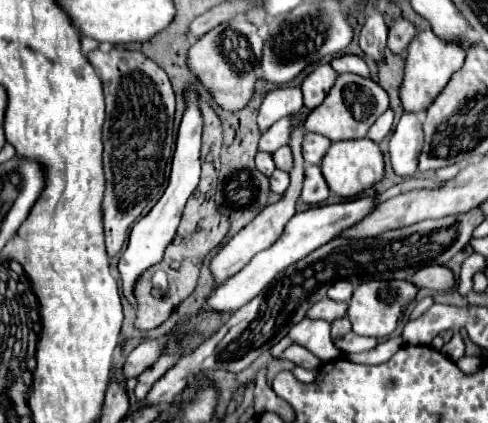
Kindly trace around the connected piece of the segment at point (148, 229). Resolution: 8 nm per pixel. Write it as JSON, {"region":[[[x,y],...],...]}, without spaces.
{"region":[[[192,90],[186,92],[186,102],[188,108],[184,112],[182,124],[178,128],[178,140],[176,140],[176,152],[172,158],[172,172],[170,172],[170,182],[168,188],[164,192],[164,196],[158,200],[158,204],[144,216],[140,218],[128,238],[128,248],[124,250],[124,254],[120,256],[118,262],[118,270],[122,274],[124,280],[124,294],[126,298],[132,302],[132,286],[136,282],[136,278],[150,266],[154,266],[156,262],[160,262],[164,248],[172,242],[184,204],[190,198],[190,194],[196,190],[198,186],[198,178],[200,178],[200,134],[202,134],[202,118],[200,118],[200,110],[198,110],[198,100],[194,96]]]}

